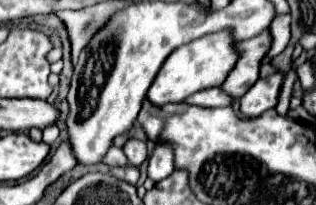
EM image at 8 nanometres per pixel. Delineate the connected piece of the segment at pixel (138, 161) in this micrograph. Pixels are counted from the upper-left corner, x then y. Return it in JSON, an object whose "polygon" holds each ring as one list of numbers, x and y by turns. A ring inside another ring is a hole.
{"polygon":[[128,139,128,143,124,145,124,153,126,153,130,165,134,165,134,167,140,167,148,159,146,143,138,141,138,139]]}

